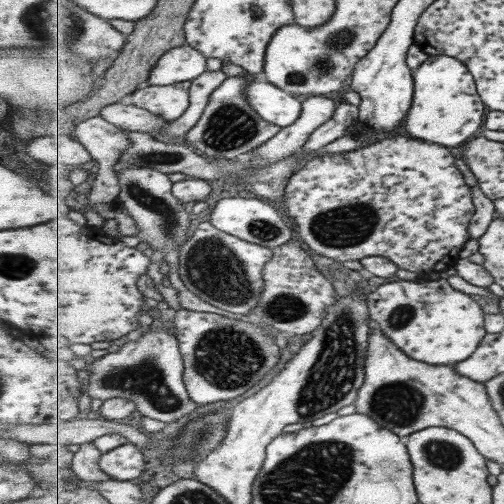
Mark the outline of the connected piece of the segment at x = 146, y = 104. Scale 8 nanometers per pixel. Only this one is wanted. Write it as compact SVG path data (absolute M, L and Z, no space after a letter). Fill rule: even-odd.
M192 81L155 86L147 84L130 95L127 104L153 112L156 116L165 118L168 122L182 119L190 108L190 88Z

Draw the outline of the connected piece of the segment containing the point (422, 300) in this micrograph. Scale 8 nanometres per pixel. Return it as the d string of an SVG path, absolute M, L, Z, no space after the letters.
M444 275L434 281L398 280L382 282L372 293L368 294L370 318L395 344L399 344L415 360L455 366L470 358L477 351L483 338L487 336L485 328L486 314L479 302L469 294L455 290Z

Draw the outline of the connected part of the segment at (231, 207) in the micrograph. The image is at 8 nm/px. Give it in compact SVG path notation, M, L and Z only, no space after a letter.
M223 198L214 206L211 214L211 223L219 230L241 237L252 244L259 244L265 248L277 249L279 246L288 244L293 238L293 232L289 223L283 220L279 210L263 199L259 198Z

